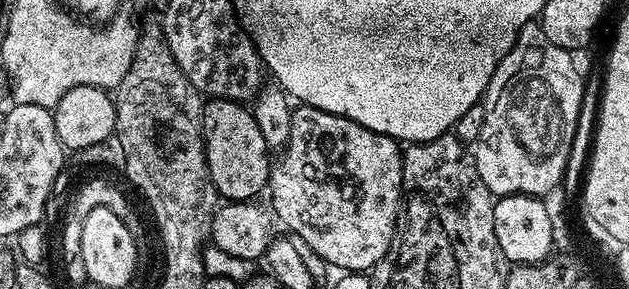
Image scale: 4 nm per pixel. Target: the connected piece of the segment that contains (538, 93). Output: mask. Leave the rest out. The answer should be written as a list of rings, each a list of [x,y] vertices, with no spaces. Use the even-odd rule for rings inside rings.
[[[532,21],[526,23],[519,30],[519,36],[513,45],[513,49],[509,49],[509,53],[505,53],[505,57],[497,65],[497,69],[487,86],[487,93],[481,100],[483,124],[481,125],[481,133],[473,144],[477,173],[481,173],[481,181],[485,181],[485,185],[491,190],[492,196],[538,195],[547,197],[547,194],[554,187],[558,188],[562,184],[563,174],[566,173],[566,162],[569,161],[570,150],[573,148],[574,134],[577,133],[578,115],[581,113],[585,82],[584,76],[579,76],[579,71],[575,68],[575,59],[576,56],[572,52],[561,49],[561,45],[553,45],[553,41],[549,41],[549,37],[545,37],[542,26],[538,22]]]

